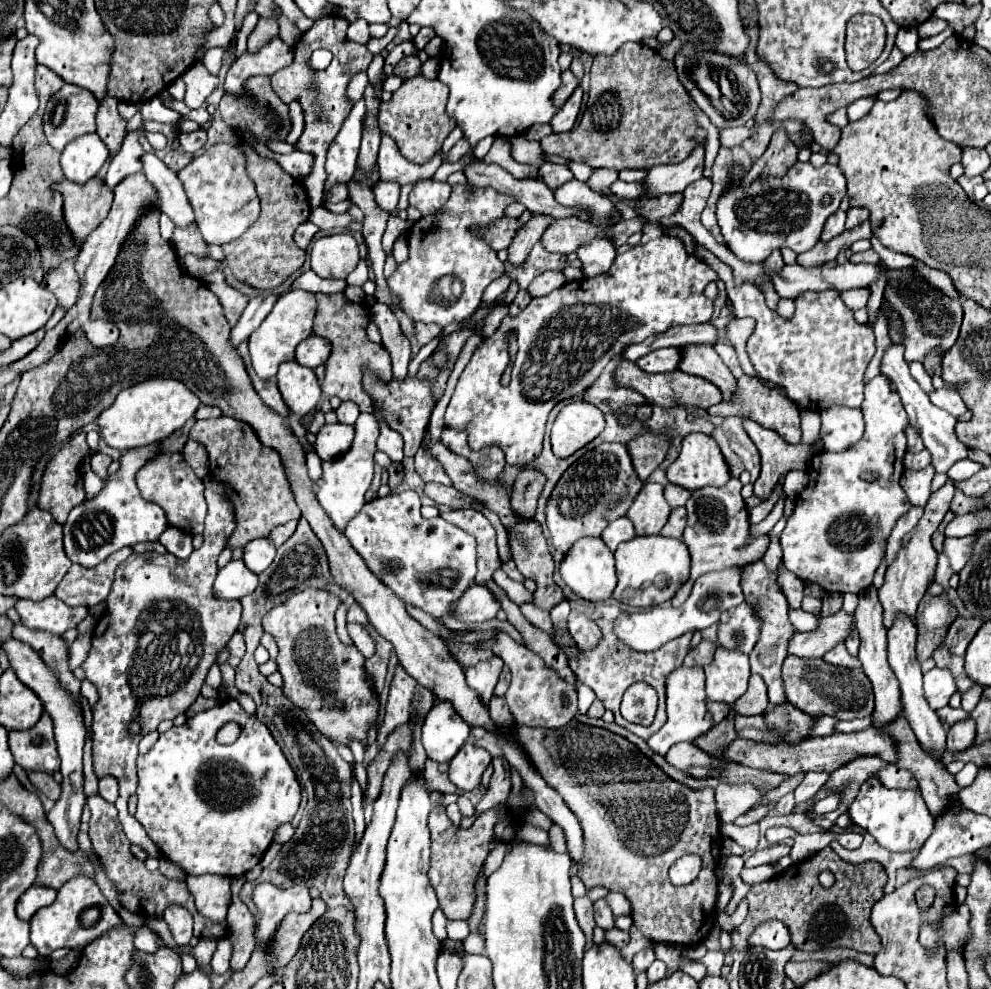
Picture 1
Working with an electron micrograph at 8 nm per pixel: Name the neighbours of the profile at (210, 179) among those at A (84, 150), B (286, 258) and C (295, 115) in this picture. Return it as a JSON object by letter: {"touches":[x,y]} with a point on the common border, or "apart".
{"A":"apart","B":{"touches":[246,170]},"C":"apart"}

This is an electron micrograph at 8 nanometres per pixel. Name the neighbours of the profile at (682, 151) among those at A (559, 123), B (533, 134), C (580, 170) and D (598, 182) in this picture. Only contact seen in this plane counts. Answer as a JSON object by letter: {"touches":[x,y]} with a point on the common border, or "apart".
{"A":{"touches":[563,131]},"B":{"touches":[545,135]},"C":{"touches":[582,162]},"D":{"touches":[607,168]}}

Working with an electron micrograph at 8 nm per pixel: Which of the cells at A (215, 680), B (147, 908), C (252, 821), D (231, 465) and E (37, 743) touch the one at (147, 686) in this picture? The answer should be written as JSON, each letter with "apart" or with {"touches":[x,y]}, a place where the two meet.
{"A":{"touches":[208,671]},"B":{"touches":[121,825]},"C":{"touches":[147,835]},"D":{"touches":[230,501]},"E":"apart"}

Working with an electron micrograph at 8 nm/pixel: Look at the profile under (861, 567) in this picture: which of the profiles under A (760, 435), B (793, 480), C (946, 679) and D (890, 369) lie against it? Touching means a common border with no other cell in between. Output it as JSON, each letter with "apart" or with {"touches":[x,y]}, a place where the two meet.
{"A":{"touches":[809,461]},"B":{"touches":[806,484]},"C":"apart","D":{"touches":[903,406]}}

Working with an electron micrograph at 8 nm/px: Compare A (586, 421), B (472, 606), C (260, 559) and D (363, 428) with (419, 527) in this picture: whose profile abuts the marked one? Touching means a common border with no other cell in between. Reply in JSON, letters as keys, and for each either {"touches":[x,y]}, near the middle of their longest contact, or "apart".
{"A":"apart","B":{"touches":[460,598]},"C":"apart","D":{"touches":[353,517]}}

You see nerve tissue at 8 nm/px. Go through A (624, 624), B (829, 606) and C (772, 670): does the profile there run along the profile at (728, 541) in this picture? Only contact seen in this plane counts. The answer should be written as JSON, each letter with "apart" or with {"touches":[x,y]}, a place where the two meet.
{"A":{"touches":[699,577]},"B":"apart","C":{"touches":[751,561]}}

